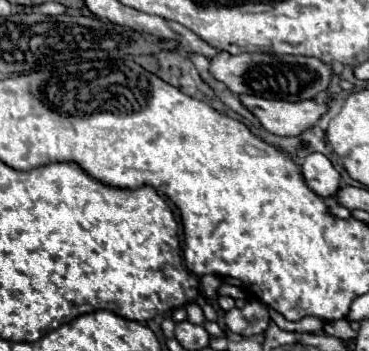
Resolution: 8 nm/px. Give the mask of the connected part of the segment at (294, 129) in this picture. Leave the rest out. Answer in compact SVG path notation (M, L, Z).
M239 95L239 101L259 119L259 123L275 135L299 135L313 127L327 111L321 101L281 101L257 95Z

